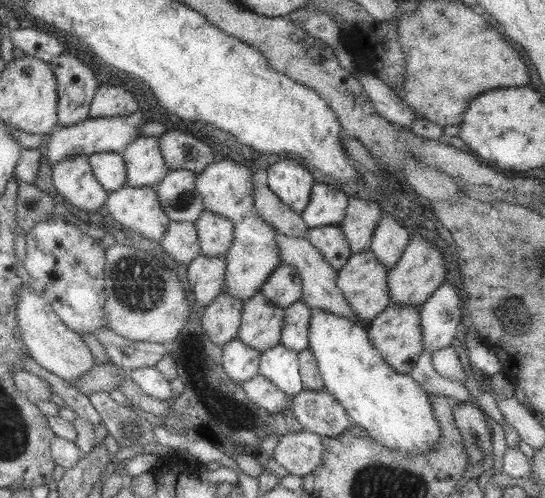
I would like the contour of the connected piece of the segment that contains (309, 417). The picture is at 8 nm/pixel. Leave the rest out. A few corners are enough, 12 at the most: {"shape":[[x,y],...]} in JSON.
{"shape":[[304,389],[290,409],[304,430],[339,437],[352,427],[326,389]]}

